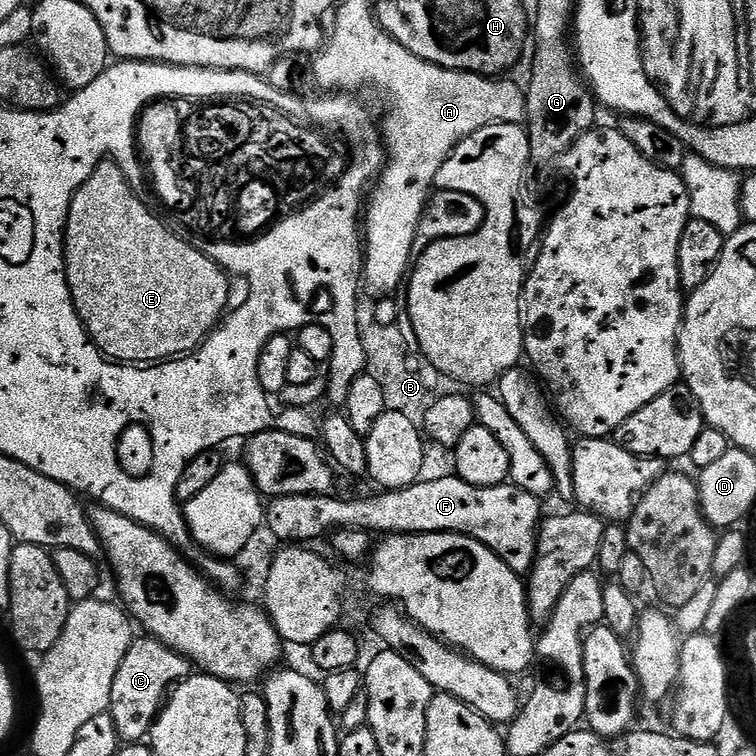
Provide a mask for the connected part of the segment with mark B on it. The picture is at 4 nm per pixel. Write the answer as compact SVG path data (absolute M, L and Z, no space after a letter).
M373 322L368 326L362 332L362 350L368 356L371 375L376 376L378 382L382 382L382 390L386 394L386 409L401 412L406 414L406 418L420 422L423 421L426 410L430 410L430 406L434 406L438 398L461 395L462 385L454 378L439 372L424 357L415 336L403 336L395 327L383 328Z

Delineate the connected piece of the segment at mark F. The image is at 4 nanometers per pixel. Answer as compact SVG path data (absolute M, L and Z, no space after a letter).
M455 474L440 476L437 480L421 478L416 483L384 490L381 496L368 496L365 500L335 500L335 495L322 496L277 496L267 505L266 528L272 531L280 542L308 542L319 536L327 537L340 528L357 528L359 531L371 534L411 534L414 532L457 532L463 536L482 542L495 556L500 557L517 574L527 574L532 571L536 560L536 534L542 523L540 516L541 497L522 490L516 484L505 482L498 486L470 486L470 482L461 480Z

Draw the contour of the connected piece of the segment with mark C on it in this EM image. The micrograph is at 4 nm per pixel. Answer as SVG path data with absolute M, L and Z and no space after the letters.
M133 639L126 658L122 658L122 666L118 666L118 674L110 690L108 711L111 712L114 726L121 741L124 742L143 741L151 733L152 725L156 723L156 718L160 715L160 709L164 707L174 682L187 680L194 672L187 656L180 656L174 649L165 646L161 640L143 639Z

